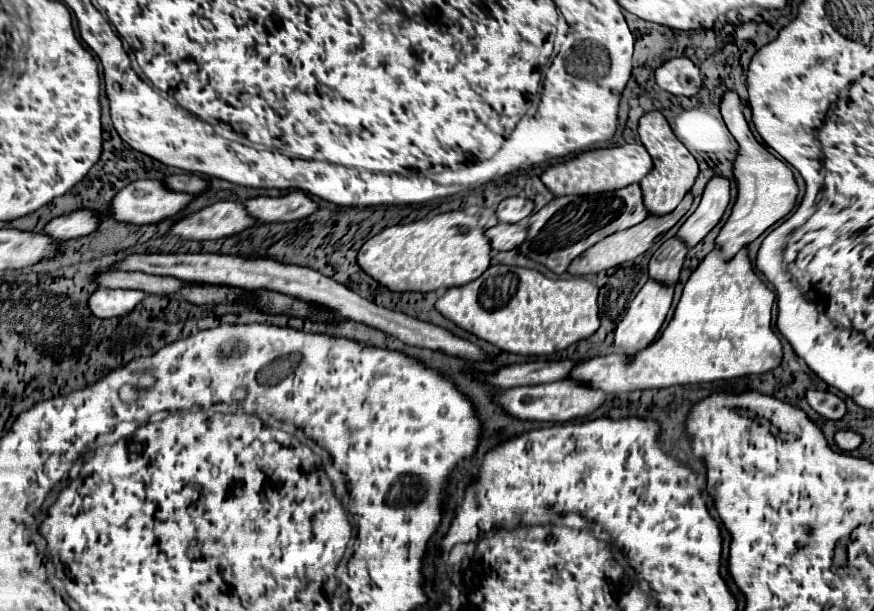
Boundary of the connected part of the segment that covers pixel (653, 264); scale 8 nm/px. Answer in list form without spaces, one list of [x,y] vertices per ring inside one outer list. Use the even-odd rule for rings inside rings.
[[[671,237],[667,239],[651,257],[649,261],[649,275],[657,283],[665,283],[667,287],[673,287],[679,279],[679,271],[683,267],[683,259],[687,255],[687,247]]]

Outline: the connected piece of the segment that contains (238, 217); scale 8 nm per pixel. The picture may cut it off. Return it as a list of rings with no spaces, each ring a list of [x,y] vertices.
[[[217,201],[213,205],[203,207],[201,211],[189,213],[177,223],[171,225],[173,235],[181,239],[205,241],[205,239],[221,239],[233,233],[239,233],[255,223],[253,217],[247,215],[245,207],[235,201]]]

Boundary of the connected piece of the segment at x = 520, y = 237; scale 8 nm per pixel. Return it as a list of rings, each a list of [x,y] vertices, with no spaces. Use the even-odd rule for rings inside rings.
[[[497,223],[495,227],[487,229],[485,235],[489,237],[493,251],[511,251],[525,241],[527,227],[523,223],[515,223],[515,225]]]

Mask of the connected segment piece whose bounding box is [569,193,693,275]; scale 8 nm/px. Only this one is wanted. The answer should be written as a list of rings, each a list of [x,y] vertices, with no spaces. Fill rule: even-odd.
[[[687,193],[685,199],[683,199],[671,213],[667,213],[667,215],[649,215],[649,219],[645,219],[645,223],[641,223],[641,225],[637,225],[637,227],[631,227],[629,231],[617,231],[617,235],[609,235],[609,239],[603,239],[601,243],[597,243],[597,247],[589,247],[589,249],[581,255],[581,259],[575,259],[575,261],[569,265],[569,273],[571,273],[571,275],[601,273],[601,271],[611,269],[611,267],[615,267],[615,265],[619,265],[619,263],[625,263],[625,261],[631,261],[631,259],[639,257],[641,253],[645,253],[645,251],[653,245],[653,241],[655,241],[659,235],[667,233],[667,231],[689,211],[691,203],[693,203],[693,195]]]

